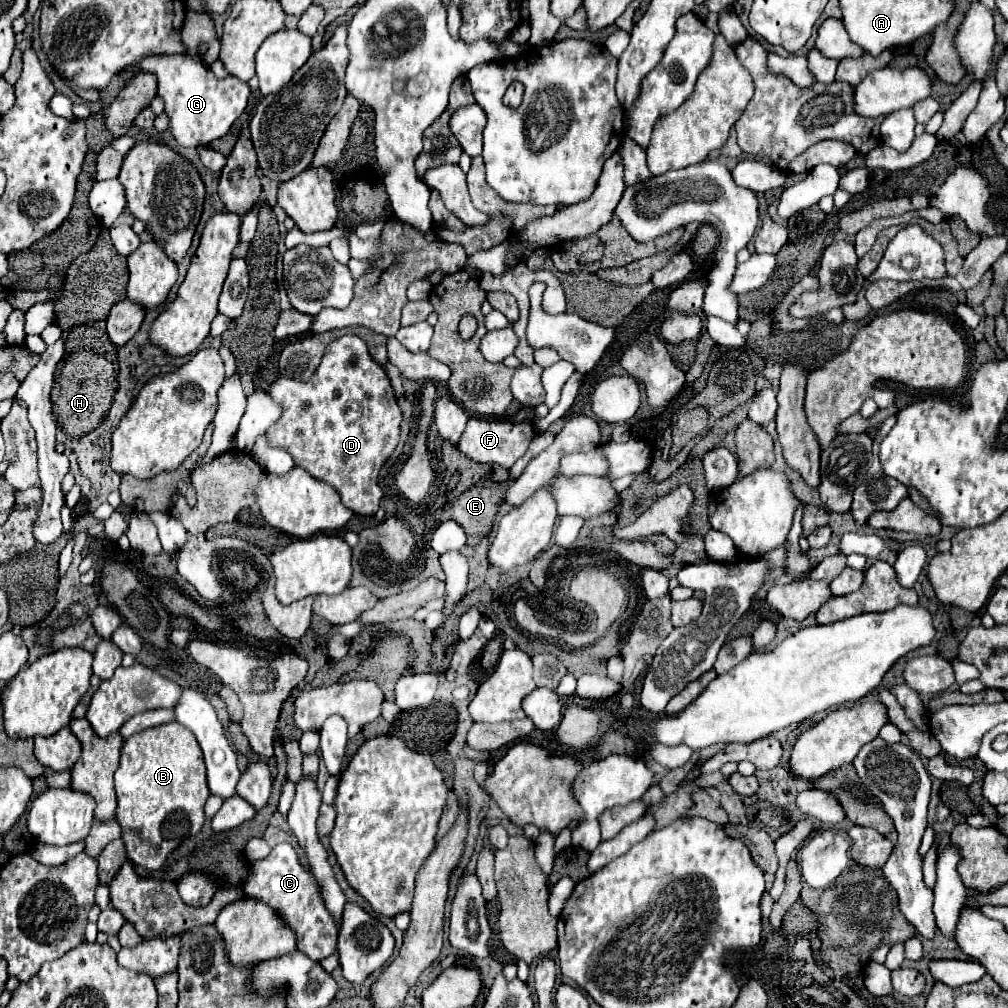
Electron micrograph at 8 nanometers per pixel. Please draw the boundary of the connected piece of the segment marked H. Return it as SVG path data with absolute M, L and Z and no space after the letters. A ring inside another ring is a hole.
M106 322L74 326L66 332L66 352L56 366L52 386L52 410L60 428L98 428L114 402L118 388L118 348L108 342Z

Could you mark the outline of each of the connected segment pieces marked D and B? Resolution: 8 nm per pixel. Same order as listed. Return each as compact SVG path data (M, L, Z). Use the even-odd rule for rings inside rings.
M358 336L336 338L308 382L279 377L270 396L282 406L282 416L268 428L266 440L286 450L296 466L334 486L346 508L374 516L384 496L378 474L400 442L402 412L386 370L370 356L366 342Z
M178 722L164 724L164 728L152 728L146 732L138 732L124 740L120 766L116 770L116 798L118 810L116 820L122 828L122 840L126 846L128 860L134 866L142 866L150 872L160 870L170 854L186 840L186 836L196 836L204 826L204 804L210 796L206 784L206 768L202 760L202 752L194 734L188 728L182 728Z

